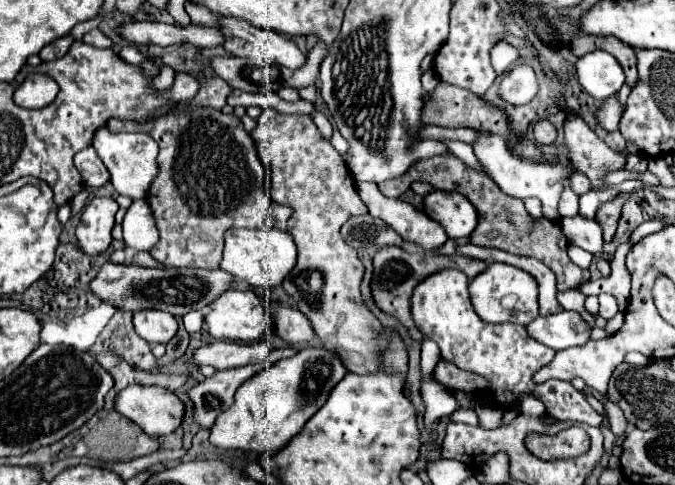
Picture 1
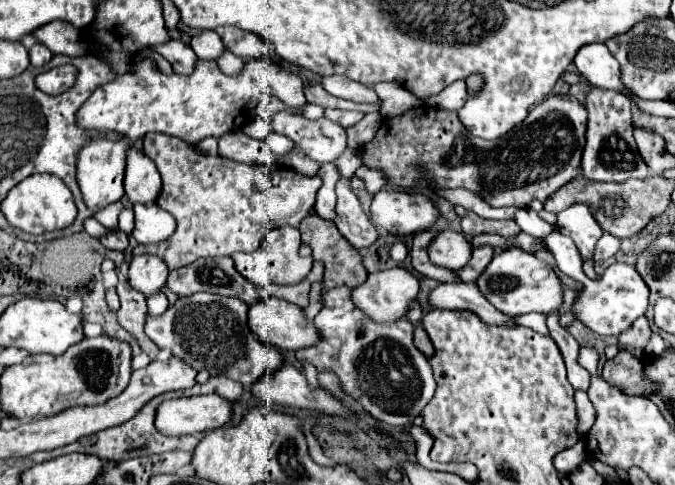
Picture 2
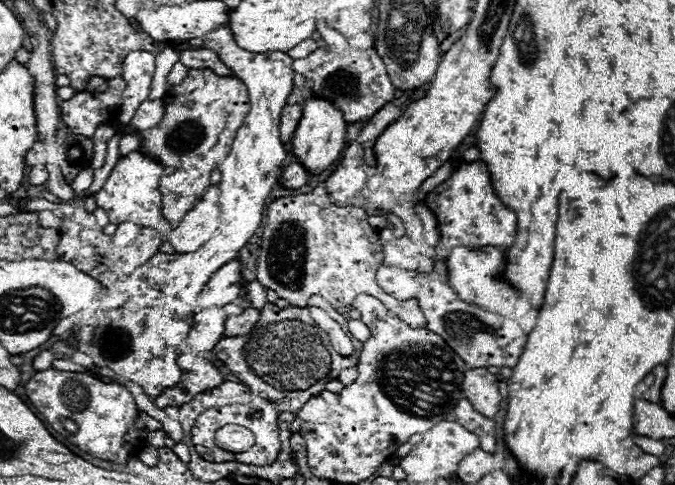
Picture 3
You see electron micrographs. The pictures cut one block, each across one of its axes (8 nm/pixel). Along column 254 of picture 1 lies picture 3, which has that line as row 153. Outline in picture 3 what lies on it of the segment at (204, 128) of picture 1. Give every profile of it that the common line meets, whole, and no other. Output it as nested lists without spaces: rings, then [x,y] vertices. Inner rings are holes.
[[[190,70],[184,82],[172,86],[164,94],[164,118],[158,126],[146,132],[140,152],[154,156],[164,168],[174,168],[162,176],[162,215],[176,228],[196,200],[210,186],[210,172],[216,168],[216,160],[222,160],[232,146],[236,130],[242,126],[250,102],[246,98],[246,86],[234,76],[218,76],[212,70]]]

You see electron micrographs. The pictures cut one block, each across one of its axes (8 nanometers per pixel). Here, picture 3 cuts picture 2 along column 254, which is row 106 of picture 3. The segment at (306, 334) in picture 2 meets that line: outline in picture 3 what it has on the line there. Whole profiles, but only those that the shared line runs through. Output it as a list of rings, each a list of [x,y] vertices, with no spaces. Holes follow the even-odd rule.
[[[310,98],[302,110],[302,120],[292,136],[292,152],[310,174],[320,174],[328,170],[344,150],[344,116],[328,100]]]

